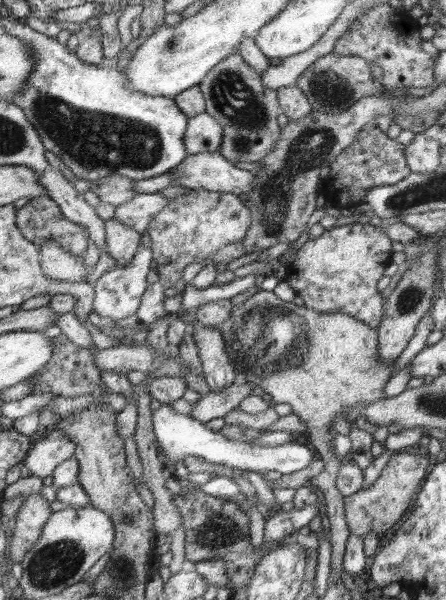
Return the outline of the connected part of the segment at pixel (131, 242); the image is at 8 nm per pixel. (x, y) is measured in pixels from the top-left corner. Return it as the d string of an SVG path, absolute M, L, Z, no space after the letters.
M113 218L105 221L105 228L108 254L116 260L117 267L129 265L137 254L143 235Z

